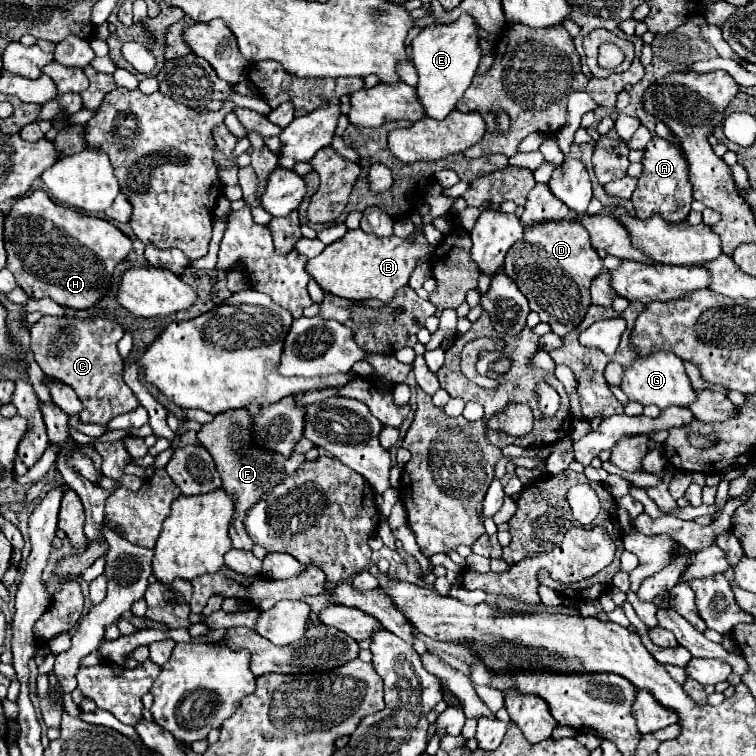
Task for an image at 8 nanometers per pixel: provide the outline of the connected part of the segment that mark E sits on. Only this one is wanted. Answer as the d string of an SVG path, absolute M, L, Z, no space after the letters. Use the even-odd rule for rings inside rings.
M463 13L455 23L451 25L435 25L421 29L419 35L411 43L411 63L417 69L417 99L425 109L425 115L431 119L445 119L457 105L457 101L463 97L467 87L471 85L471 79L477 71L481 49L477 45L477 29L471 15Z

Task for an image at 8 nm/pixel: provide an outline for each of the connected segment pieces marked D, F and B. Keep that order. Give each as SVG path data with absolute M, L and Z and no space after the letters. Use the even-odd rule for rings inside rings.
M575 219L523 225L523 239L509 249L503 265L505 275L509 275L529 299L529 307L561 337L575 329L583 313L587 313L585 309L591 305L589 285L601 269L603 261L595 253L587 229Z
M245 409L215 415L211 423L203 425L197 437L207 447L207 451L211 453L219 469L219 475L223 479L223 491L235 499L235 511L233 511L233 519L229 525L231 543L235 549L251 551L253 541L247 537L247 531L243 527L245 511L251 505L255 505L259 497L267 493L267 489L273 489L279 481L283 481L283 477L289 477L291 473L295 473L295 469L299 469L299 465L305 461L305 457L299 453L293 453L291 457L279 457L279 453L259 453L257 449L251 449L251 439L249 439L251 437L251 415Z
M363 229L347 231L347 235L323 249L321 255L307 261L307 271L317 281L317 285L331 295L363 301L379 299L383 303L391 301L399 287L409 283L409 275L417 265L417 259L427 259L433 253L429 241L419 235L419 241L399 239L399 237L377 237L365 233Z

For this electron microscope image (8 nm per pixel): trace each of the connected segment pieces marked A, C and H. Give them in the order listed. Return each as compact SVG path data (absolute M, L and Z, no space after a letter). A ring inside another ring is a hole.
M661 137L651 139L645 147L641 163L643 163L643 173L637 181L637 189L631 195L631 201L635 207L635 217L649 219L657 213L667 223L685 221L691 211L693 195L691 195L691 183L687 177L687 161L683 157L683 151L679 149L679 143L671 145Z
M41 317L31 327L31 353L49 377L71 385L83 403L79 413L81 423L109 423L113 417L137 409L133 391L123 381L121 357L117 341L123 327L111 319L79 319L79 317ZM49 325L65 325L51 329Z
M33 189L25 197L17 199L11 211L5 215L3 237L7 249L7 269L13 273L17 285L33 299L49 297L63 307L87 309L95 305L109 289L113 269L129 255L131 239L123 235L115 225L99 217L83 215L73 207L55 203L43 189Z

